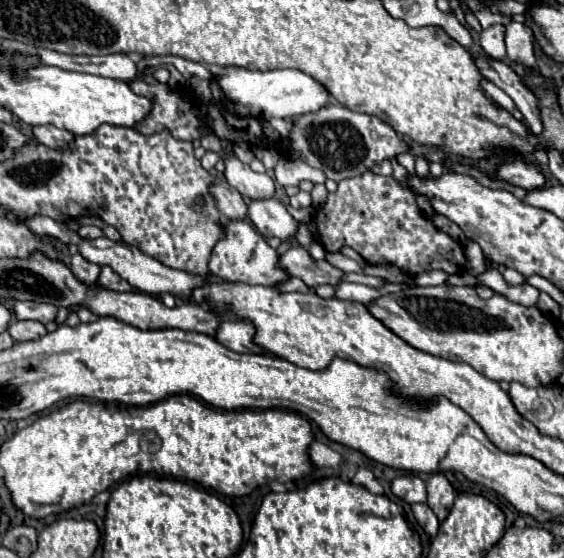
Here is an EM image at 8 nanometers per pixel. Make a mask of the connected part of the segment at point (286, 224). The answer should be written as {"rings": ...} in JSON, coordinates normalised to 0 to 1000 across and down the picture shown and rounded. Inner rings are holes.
{"rings":[[[465,357],[440,364],[440,392],[472,428],[493,425],[500,432],[511,432],[525,421],[528,400],[493,357]]]}

